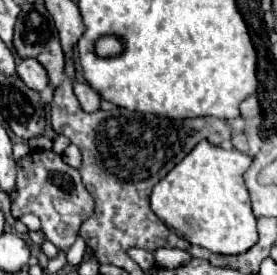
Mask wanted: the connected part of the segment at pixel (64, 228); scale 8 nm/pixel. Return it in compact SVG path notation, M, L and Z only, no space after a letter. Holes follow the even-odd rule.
M53 150L29 152L17 162L17 166L17 214L35 214L41 220L41 232L45 234L45 238L51 240L57 248L69 250L79 234L81 222L93 214L93 196L85 190L79 172L63 162L61 156L53 154ZM53 198L63 200L59 208L53 204Z

